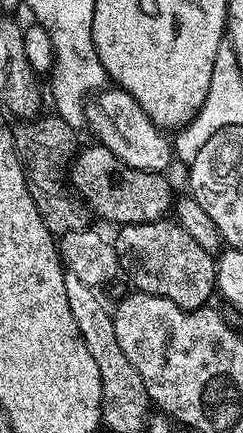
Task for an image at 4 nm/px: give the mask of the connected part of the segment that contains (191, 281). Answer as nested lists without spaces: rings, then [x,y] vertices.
[[[161,219],[159,221],[147,221],[146,223],[134,223],[133,225],[121,225],[119,226],[118,232],[120,234],[114,237],[114,244],[116,247],[116,260],[122,273],[125,273],[130,280],[133,281],[135,288],[141,293],[149,293],[155,297],[161,297],[162,299],[170,299],[170,303],[174,303],[178,307],[183,309],[202,309],[209,304],[208,301],[217,292],[216,287],[216,261],[214,260],[213,254],[202,251],[202,247],[198,247],[198,243],[194,243],[194,239],[190,239],[190,235],[186,235],[186,231],[181,227],[175,220],[172,219]]]

